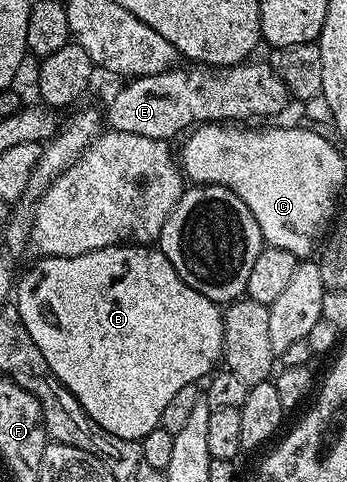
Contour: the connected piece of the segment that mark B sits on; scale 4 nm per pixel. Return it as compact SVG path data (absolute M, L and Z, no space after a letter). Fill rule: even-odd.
M123 243L75 257L44 257L35 260L35 265L23 277L21 274L16 285L16 304L20 311L20 319L24 319L24 327L28 327L28 335L32 335L32 343L40 347L40 355L48 359L50 370L62 380L66 390L78 400L80 407L94 424L113 437L137 442L141 442L142 437L148 435L148 431L159 428L158 420L164 407L168 407L172 395L176 395L180 387L201 382L207 375L215 372L214 364L217 361L219 364L223 360L222 348L224 347L224 323L222 322L224 313L219 302L207 301L204 295L191 291L185 285L184 279L180 279L180 275L174 272L172 263L166 261L166 256L161 251L153 251L154 253L150 251L152 251L150 245Z

